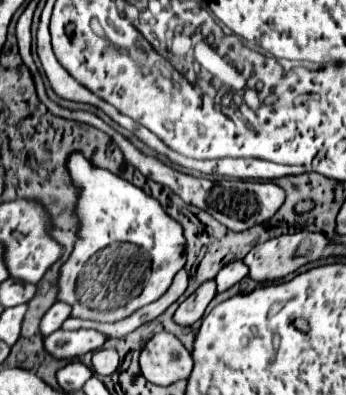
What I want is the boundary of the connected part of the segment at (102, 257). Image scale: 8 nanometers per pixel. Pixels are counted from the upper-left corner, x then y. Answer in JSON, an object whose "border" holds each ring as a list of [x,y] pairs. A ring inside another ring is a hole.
{"border":[[[72,153],[66,165],[74,185],[80,189],[76,207],[76,213],[80,217],[80,231],[76,249],[60,271],[58,301],[72,305],[72,317],[76,315],[82,319],[114,323],[132,315],[136,309],[160,299],[166,293],[174,275],[186,263],[186,239],[182,235],[182,227],[160,207],[160,203],[148,197],[130,181],[124,181],[122,177],[116,177],[106,169],[94,167],[82,153]]]}

